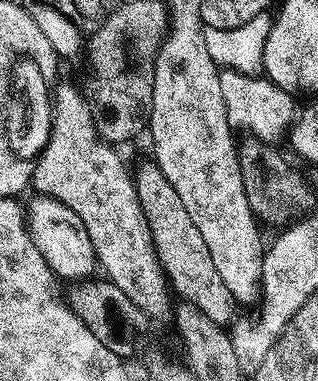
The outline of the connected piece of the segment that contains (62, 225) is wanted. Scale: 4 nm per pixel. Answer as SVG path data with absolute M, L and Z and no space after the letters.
M42 195L33 197L32 201L25 205L27 232L31 234L37 251L41 251L48 267L60 278L85 279L94 274L91 272L96 272L97 269L95 253L80 216L57 198Z

